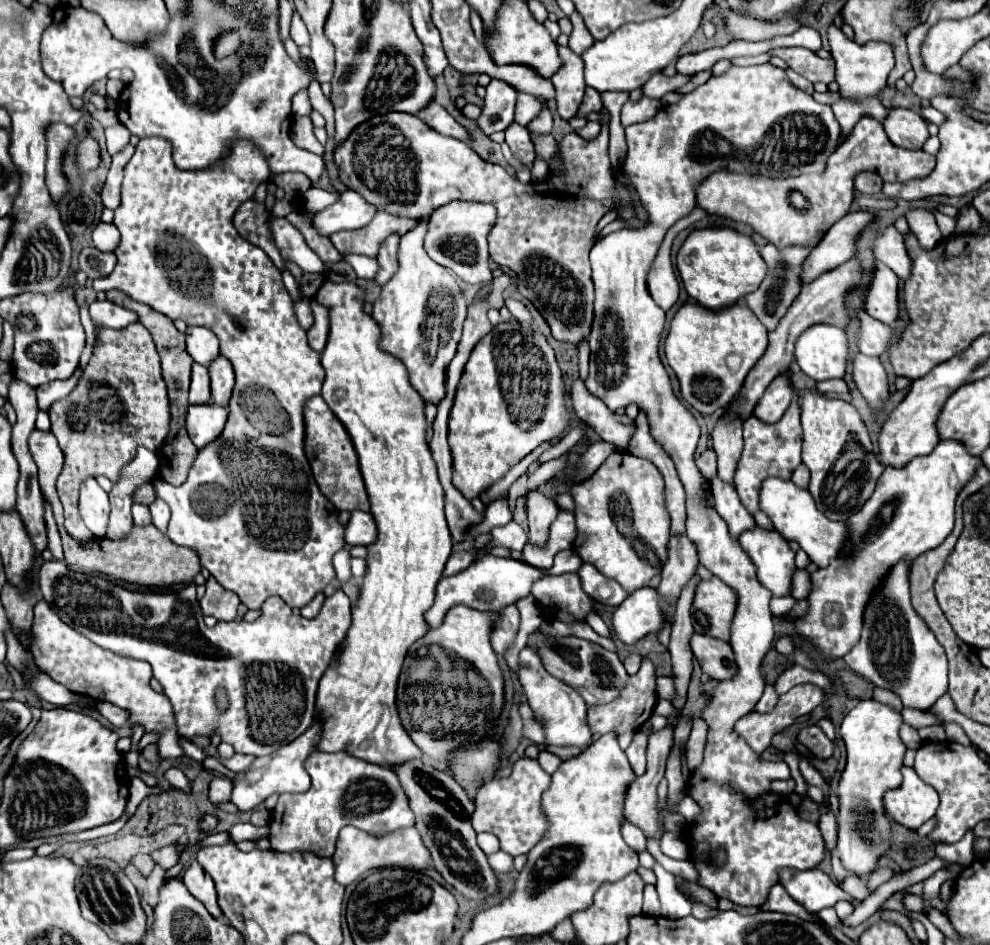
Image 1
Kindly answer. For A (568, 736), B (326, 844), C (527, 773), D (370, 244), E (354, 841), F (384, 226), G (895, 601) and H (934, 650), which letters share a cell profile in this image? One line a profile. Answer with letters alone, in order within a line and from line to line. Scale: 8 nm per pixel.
A
B
C
D F
E
G H

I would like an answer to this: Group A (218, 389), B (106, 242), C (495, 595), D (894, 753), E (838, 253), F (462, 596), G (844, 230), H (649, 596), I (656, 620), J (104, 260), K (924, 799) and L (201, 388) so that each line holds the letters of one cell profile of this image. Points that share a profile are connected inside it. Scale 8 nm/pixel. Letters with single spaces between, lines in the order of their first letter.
A
B
C F
D
E G
H I
J
K
L

